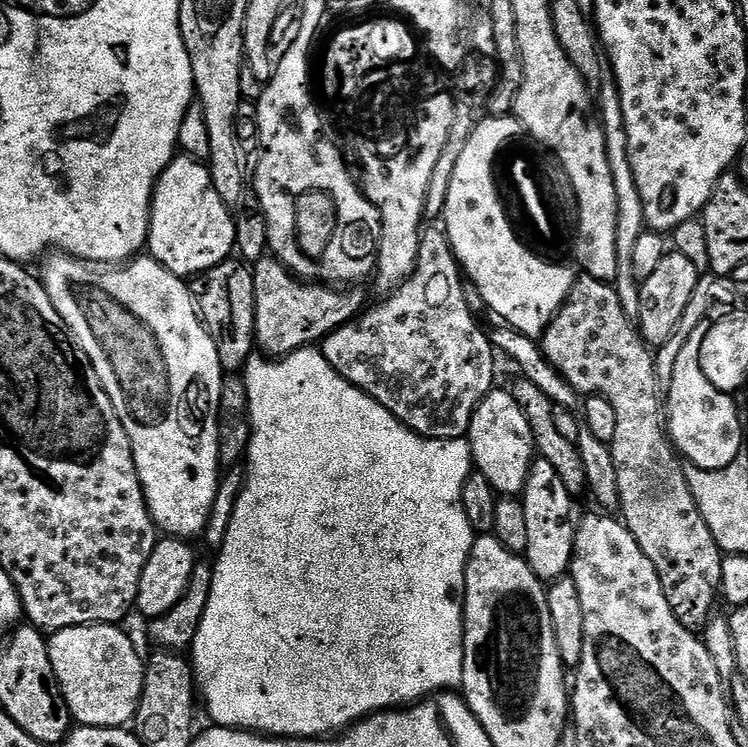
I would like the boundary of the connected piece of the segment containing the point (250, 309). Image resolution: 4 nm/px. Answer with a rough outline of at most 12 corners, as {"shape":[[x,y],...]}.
{"shape":[[229,258],[195,277],[198,315],[225,373],[256,343],[252,268]]}

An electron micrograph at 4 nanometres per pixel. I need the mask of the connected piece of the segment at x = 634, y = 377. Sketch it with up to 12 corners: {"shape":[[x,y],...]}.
{"shape":[[583,274],[538,343],[618,414],[619,515],[674,618],[703,629],[724,556],[670,443],[653,349]]}

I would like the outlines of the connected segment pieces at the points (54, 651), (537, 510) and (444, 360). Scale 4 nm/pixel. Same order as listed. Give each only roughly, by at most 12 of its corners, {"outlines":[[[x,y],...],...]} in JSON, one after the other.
{"outlines":[[[122,629],[51,633],[77,725],[136,719],[146,664]],[[533,459],[522,493],[530,570],[569,575],[574,498]],[[448,234],[322,341],[410,431],[463,440],[498,353]]]}

